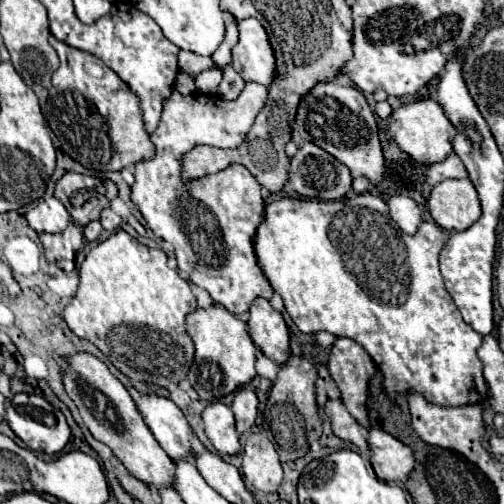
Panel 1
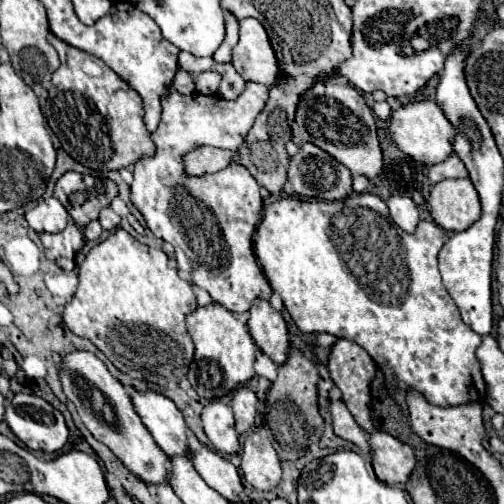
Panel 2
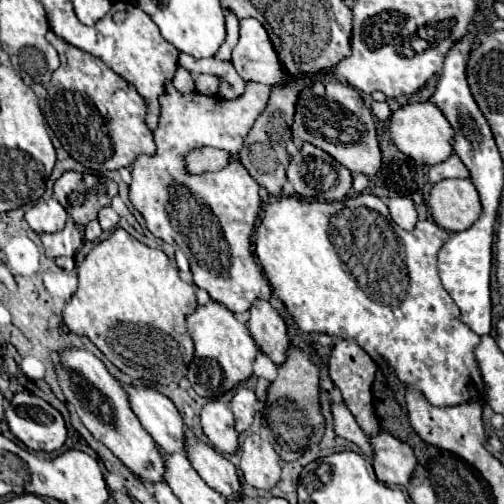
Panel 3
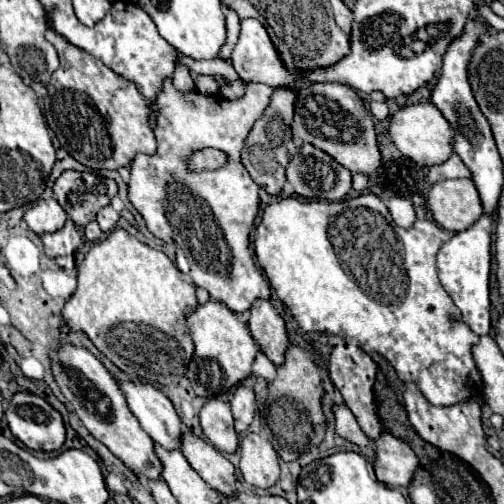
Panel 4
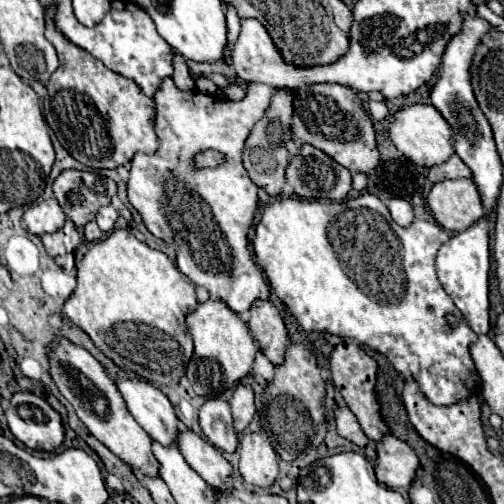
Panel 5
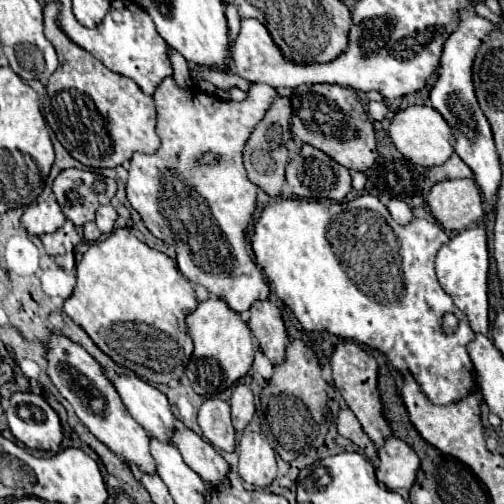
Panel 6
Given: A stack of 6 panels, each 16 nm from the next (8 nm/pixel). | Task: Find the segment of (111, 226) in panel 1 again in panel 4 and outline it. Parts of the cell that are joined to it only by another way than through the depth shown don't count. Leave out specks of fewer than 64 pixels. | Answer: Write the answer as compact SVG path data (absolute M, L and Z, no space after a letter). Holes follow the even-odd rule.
M104 206L100 212L98 212L98 224L100 224L100 228L104 230L104 232L110 232L110 230L114 230L114 226L116 226L116 222L118 222L118 214L114 212L114 208L112 206Z

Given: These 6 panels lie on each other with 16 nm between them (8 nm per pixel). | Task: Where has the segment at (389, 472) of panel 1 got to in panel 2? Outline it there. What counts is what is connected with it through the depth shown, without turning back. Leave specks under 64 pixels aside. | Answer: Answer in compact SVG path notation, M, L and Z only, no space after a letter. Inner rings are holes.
M384 430L370 432L368 442L376 476L386 484L404 484L416 464L412 448Z

